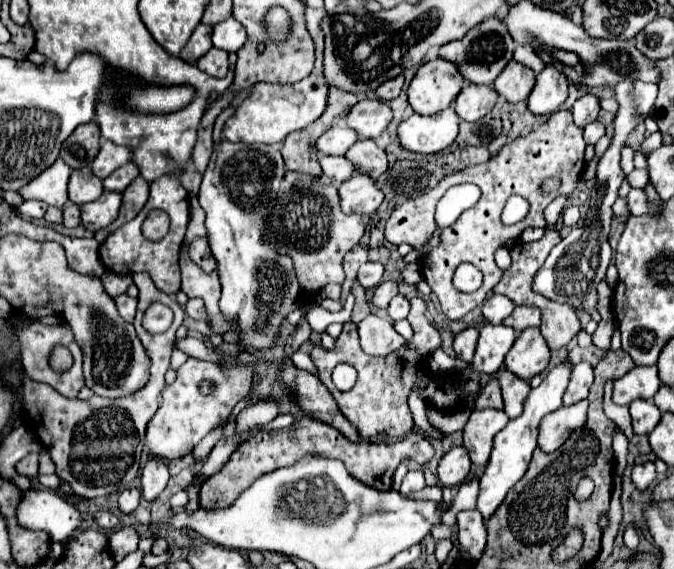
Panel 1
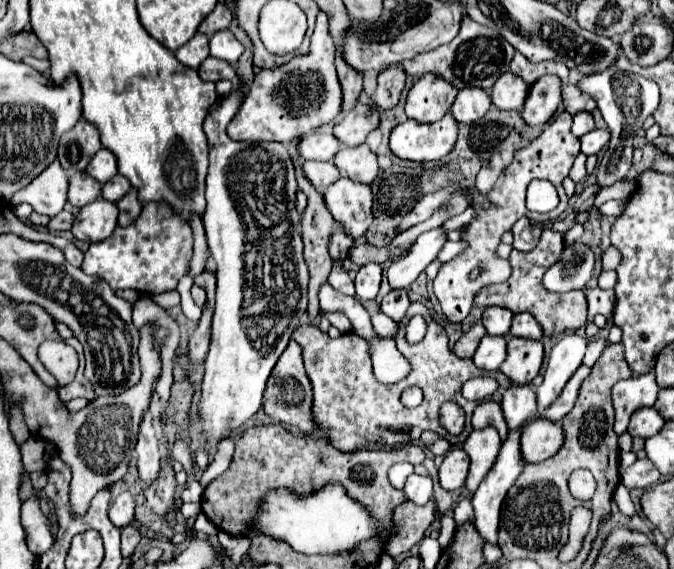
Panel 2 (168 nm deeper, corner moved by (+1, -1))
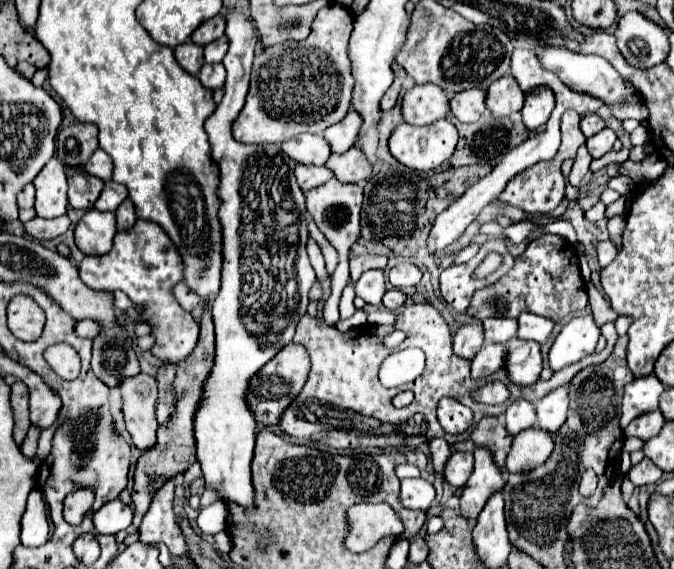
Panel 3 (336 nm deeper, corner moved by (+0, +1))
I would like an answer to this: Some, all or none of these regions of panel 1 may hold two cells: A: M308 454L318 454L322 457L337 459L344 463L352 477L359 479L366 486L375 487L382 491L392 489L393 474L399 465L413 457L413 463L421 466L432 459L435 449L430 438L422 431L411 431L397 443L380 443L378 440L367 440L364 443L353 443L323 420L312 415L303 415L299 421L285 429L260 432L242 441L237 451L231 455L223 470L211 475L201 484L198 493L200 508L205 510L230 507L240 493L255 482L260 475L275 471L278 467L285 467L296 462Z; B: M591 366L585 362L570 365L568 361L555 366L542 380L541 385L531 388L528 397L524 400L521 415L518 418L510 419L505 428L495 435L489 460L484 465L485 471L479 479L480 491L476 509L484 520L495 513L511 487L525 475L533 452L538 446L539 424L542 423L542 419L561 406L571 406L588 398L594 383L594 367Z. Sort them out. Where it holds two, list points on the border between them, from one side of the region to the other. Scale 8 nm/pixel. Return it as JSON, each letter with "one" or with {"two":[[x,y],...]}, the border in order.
{"A":"one","B":{"two":[[572,365],[568,383],[562,394],[562,405]]}}

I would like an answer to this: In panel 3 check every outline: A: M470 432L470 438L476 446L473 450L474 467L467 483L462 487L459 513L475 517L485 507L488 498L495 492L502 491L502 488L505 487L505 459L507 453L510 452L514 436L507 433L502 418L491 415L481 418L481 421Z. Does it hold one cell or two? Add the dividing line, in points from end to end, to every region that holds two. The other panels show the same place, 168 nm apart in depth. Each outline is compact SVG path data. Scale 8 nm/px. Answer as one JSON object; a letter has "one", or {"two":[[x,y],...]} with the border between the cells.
{"A":{"two":[[476,447],[486,447],[490,451],[495,463],[504,472]]}}

